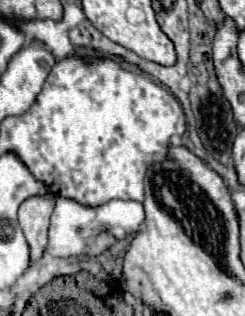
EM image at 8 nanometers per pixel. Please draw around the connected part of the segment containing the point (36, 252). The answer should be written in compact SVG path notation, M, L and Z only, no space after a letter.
M30 197L20 205L18 219L24 231L24 237L30 245L30 265L38 265L44 257L48 243L48 223L54 211L54 197Z

